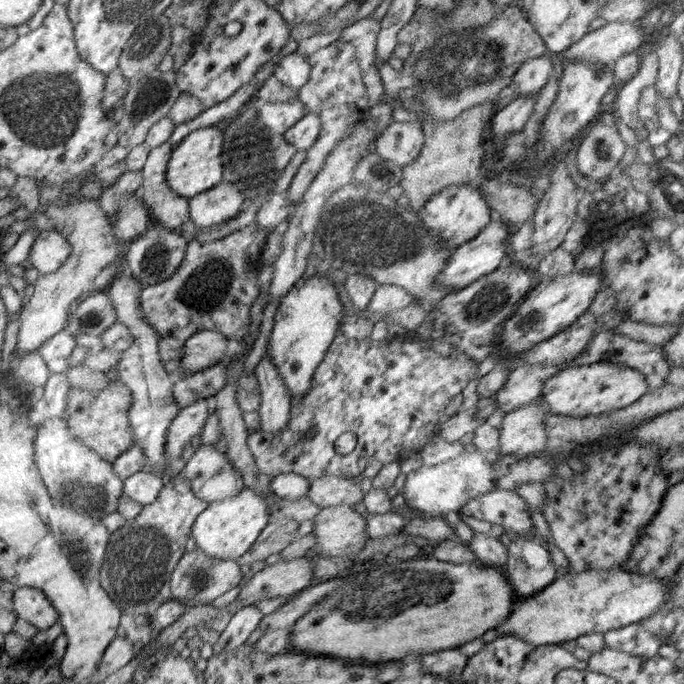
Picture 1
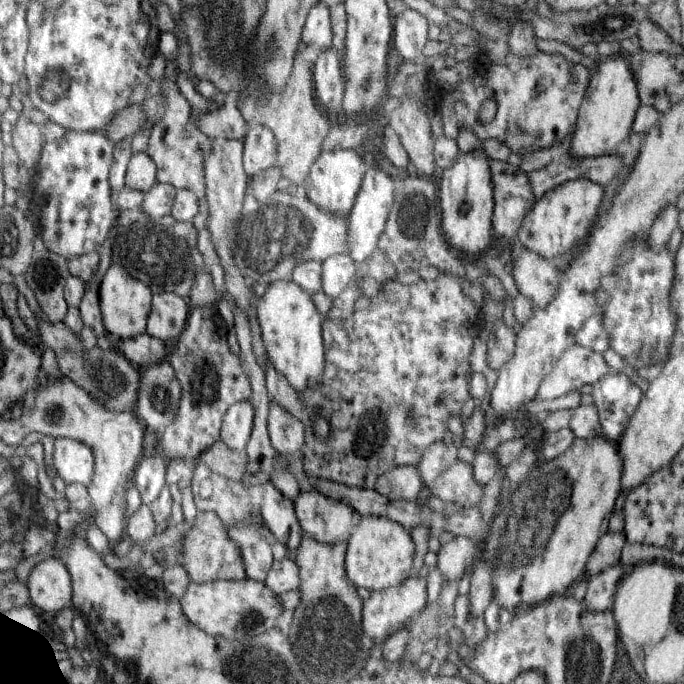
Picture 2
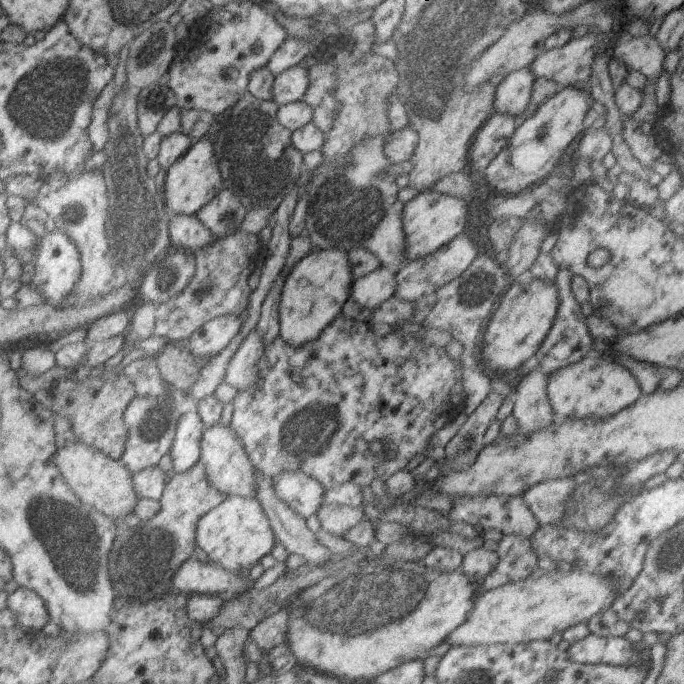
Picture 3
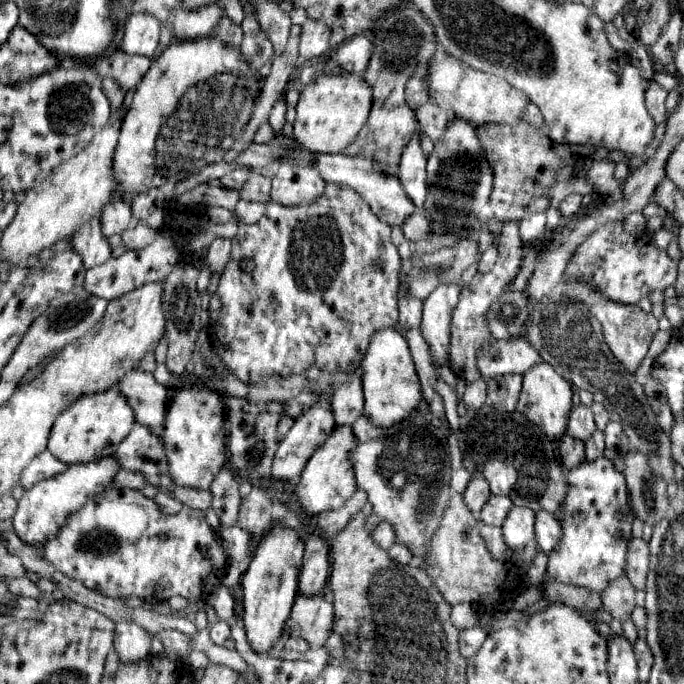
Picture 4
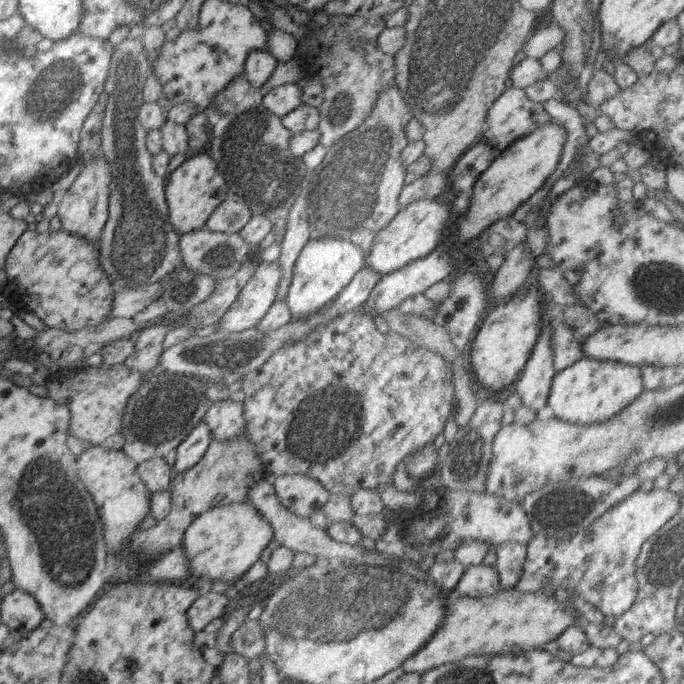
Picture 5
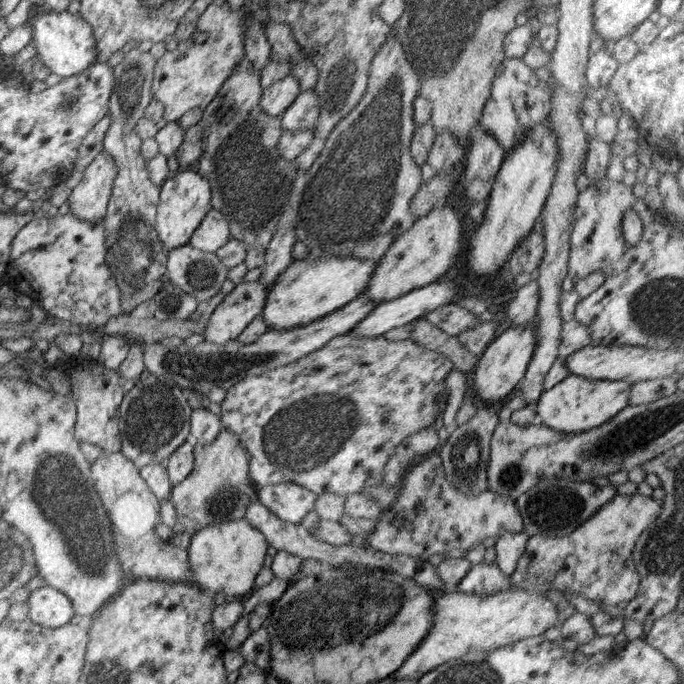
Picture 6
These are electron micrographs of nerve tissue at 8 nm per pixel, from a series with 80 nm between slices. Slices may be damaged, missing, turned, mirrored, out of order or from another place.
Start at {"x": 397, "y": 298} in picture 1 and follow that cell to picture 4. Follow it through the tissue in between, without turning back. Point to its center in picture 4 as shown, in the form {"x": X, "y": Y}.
{"x": 348, "y": 402}

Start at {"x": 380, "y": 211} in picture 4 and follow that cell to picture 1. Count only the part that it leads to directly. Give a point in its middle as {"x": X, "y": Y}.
{"x": 211, "y": 477}

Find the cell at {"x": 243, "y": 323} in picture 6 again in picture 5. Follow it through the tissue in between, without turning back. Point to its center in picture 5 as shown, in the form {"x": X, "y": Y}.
{"x": 253, "y": 302}

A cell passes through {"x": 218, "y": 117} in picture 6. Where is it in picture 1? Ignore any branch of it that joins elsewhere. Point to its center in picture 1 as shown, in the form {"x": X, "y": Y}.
{"x": 252, "y": 158}

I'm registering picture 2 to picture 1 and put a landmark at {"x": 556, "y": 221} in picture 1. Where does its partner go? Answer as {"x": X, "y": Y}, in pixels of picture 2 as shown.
{"x": 414, "y": 116}

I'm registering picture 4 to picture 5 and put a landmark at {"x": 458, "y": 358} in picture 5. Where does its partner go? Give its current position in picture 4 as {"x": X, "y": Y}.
{"x": 232, "y": 382}

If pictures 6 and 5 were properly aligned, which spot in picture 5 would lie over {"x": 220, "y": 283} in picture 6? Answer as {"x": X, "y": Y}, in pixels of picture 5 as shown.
{"x": 245, "y": 262}

